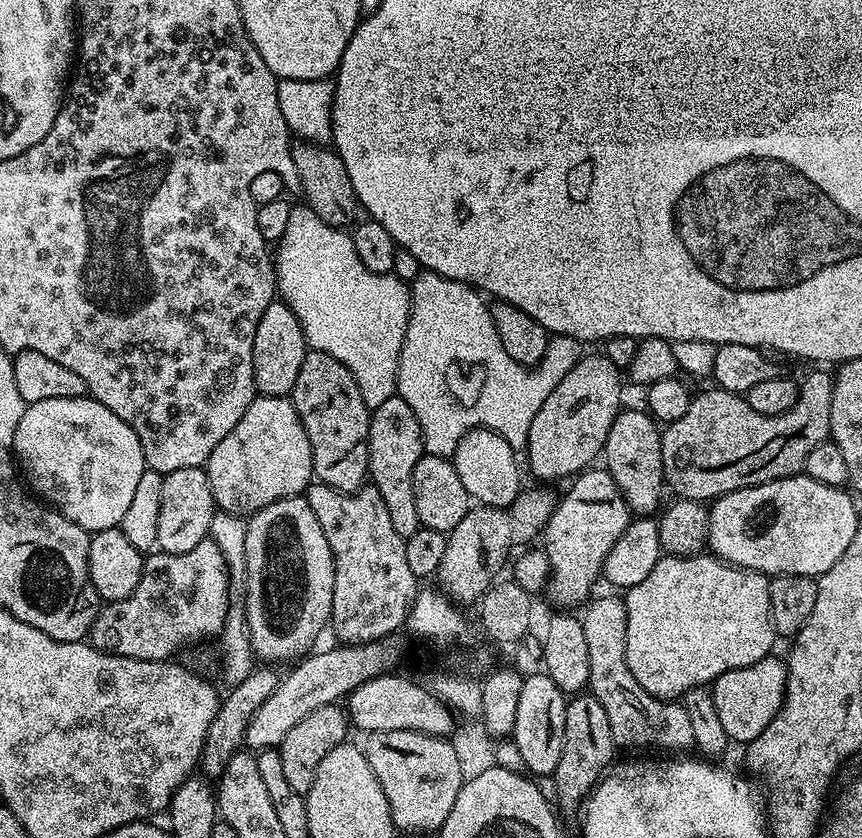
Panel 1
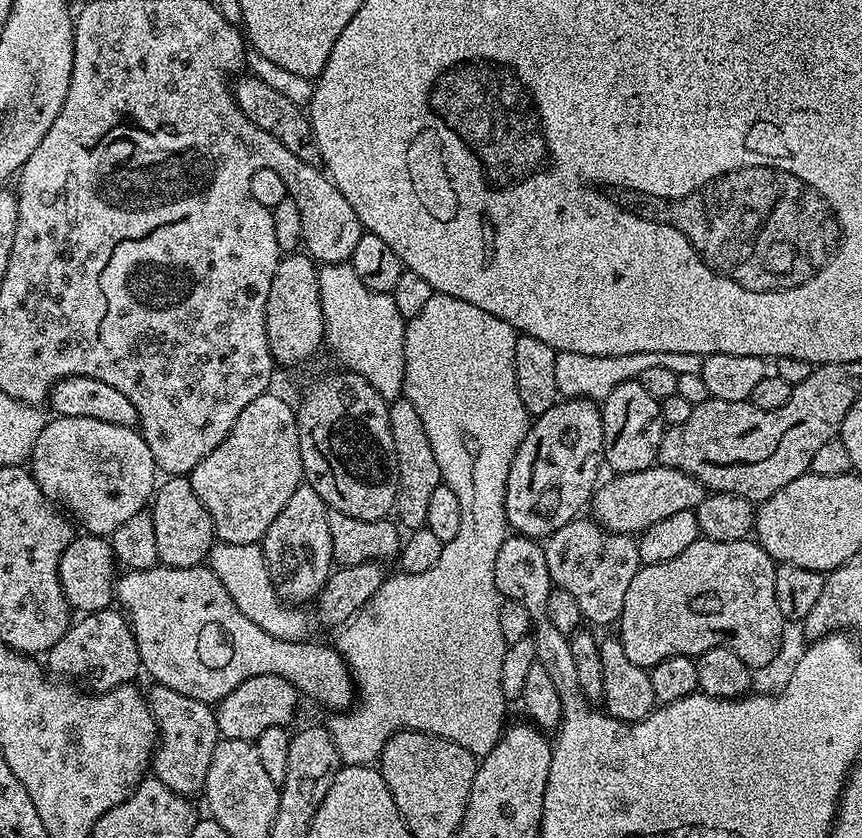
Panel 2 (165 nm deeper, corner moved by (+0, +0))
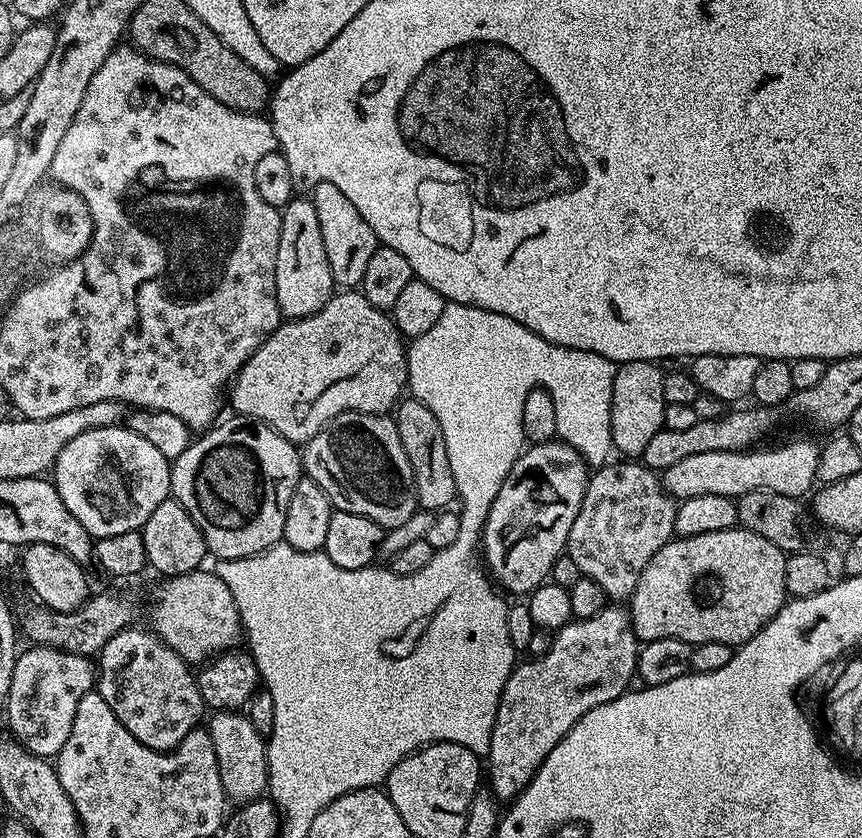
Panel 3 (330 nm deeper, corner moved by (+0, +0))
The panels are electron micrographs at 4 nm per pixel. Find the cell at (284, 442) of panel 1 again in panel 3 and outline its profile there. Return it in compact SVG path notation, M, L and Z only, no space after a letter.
M233 415L193 439L192 445L178 454L172 465L171 495L194 518L202 530L204 545L216 560L237 560L273 548L284 539L286 506L302 479L302 456L297 445L282 434L247 416Z

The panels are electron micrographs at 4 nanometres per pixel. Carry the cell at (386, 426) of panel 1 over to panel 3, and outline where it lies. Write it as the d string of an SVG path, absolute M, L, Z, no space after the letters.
M414 398L401 399L394 409L394 419L398 426L398 438L402 438L402 450L410 458L410 470L414 470L416 503L421 509L438 513L447 509L451 500L457 499L454 470L450 470L450 457L446 454L446 438L442 438L442 426L434 418L434 410L422 406Z

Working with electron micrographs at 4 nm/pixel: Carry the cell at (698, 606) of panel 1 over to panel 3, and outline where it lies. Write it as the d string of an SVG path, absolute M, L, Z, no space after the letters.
M743 526L669 540L662 550L658 550L658 554L654 554L654 558L650 558L646 570L642 570L642 578L638 578L638 586L630 601L637 641L678 638L693 646L711 640L733 646L745 644L786 603L787 561L786 553L774 546L774 542Z

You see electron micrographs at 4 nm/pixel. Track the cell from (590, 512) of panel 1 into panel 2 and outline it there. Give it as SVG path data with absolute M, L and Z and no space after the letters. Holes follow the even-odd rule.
M653 466L648 469L616 474L592 493L590 516L609 532L639 534L654 522L678 514L678 510L695 510L704 501L706 489L690 474L677 468ZM601 487L601 488L600 488ZM592 508L592 512L591 512Z

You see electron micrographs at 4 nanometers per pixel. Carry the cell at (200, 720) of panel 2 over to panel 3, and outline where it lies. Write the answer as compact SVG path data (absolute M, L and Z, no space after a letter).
M129 626L114 634L98 653L98 671L94 688L114 710L118 722L155 752L169 753L179 746L186 734L197 731L200 715L206 712L193 669L151 630Z

